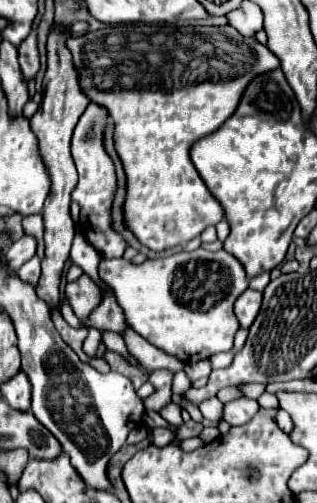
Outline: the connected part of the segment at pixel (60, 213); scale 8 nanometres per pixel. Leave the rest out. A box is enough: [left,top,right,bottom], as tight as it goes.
[30,31,108,373]

